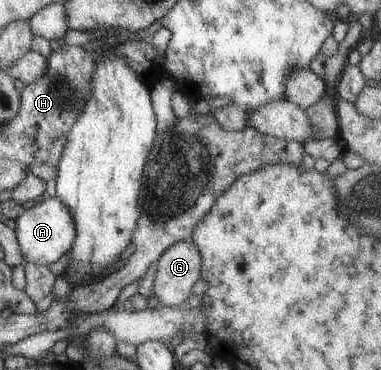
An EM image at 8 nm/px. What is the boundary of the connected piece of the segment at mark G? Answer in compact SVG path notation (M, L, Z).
M191 239L176 242L162 252L157 261L152 290L163 307L179 307L185 304L187 298L192 295L193 285L201 278L201 260L201 252Z

